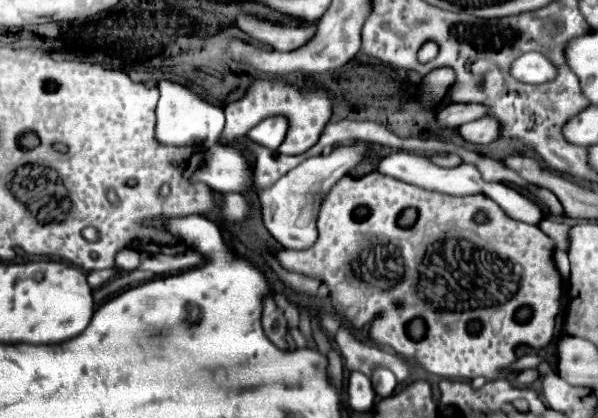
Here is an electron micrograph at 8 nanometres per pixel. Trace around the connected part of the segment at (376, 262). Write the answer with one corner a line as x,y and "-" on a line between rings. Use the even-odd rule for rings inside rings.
368,173
360,179
352,179
350,175
342,177
328,193
328,197
322,203
320,215
318,215
318,231
320,237
316,241
314,247
306,249
306,251
292,251
292,249
284,249
276,255
278,263
286,269
286,271
296,271
296,273
304,273
304,275
312,275
312,277
320,277
328,287
330,287
330,297
332,297
332,307
344,315
346,319
350,319
354,323
356,329
362,329
364,325
370,327
370,339
378,345
390,345
398,355
402,355
404,359
416,359
426,371
446,377
446,379
474,379
474,377
484,377
486,381
496,381
496,379
504,379
510,377
510,367
516,361
516,347
518,345
530,345
532,349
542,349
552,341
554,335
554,325
556,325
556,315
560,313
560,305
562,305
562,295
564,295
564,281
558,273
556,261
554,261
554,241
536,225
528,225
522,221
514,221
510,219
496,201
492,201
486,195
466,195
466,197
456,197
456,195
446,195
446,193
438,193
438,191
426,191
422,187
398,181
394,177
388,175
380,175
380,173
-
476,211
486,211
488,215
488,223
478,225
474,221
474,213
-
426,289
440,289
440,295
436,295
436,299
440,299
440,303
432,303
428,301
428,291
-
414,319
422,319
424,321
424,335
420,339
412,339
408,333
408,325

